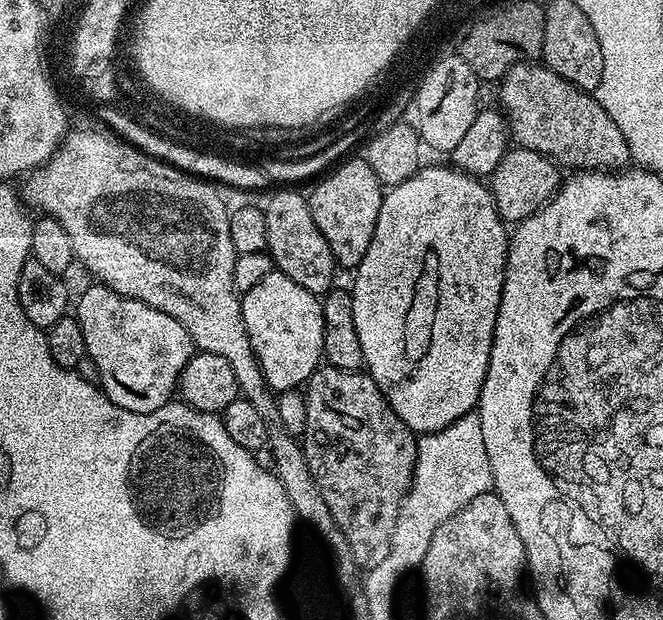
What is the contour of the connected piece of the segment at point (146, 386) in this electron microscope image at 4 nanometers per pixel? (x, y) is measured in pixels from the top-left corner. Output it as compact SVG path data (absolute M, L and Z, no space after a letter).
M92 282L77 300L75 297L74 315L78 326L82 326L86 355L94 362L94 366L98 366L99 387L108 395L110 402L122 406L122 410L150 414L173 399L182 370L194 354L192 339L190 334L186 334L182 322L174 322L170 314L162 314L162 310L154 310L154 306L146 306L146 302L126 298L99 282Z

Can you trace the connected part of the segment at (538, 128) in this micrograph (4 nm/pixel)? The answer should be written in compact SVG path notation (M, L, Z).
M540 62L515 64L499 81L500 104L507 122L511 139L519 147L534 150L538 154L555 160L557 165L568 170L623 170L632 160L630 146L626 142L617 123L597 102L595 95L575 88L566 78L554 74L554 70L544 67Z

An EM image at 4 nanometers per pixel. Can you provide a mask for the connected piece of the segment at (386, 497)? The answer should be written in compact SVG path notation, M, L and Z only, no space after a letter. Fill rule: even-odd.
M321 366L312 373L303 389L306 402L306 426L302 437L304 457L312 471L312 477L320 488L338 530L350 546L357 569L376 568L378 562L386 558L390 550L390 538L394 538L394 522L398 522L398 510L412 485L412 475L416 465L417 433L410 431L406 422L394 414L386 402L382 390L371 376L363 371L347 372L341 368Z

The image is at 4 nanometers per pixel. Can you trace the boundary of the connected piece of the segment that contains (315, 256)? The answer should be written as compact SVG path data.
M294 188L277 189L269 195L271 197L268 202L265 202L263 209L266 218L266 250L277 271L286 274L304 289L322 296L333 287L336 263L329 243L326 238L322 238L322 232L310 214L307 197L296 191L298 190Z

